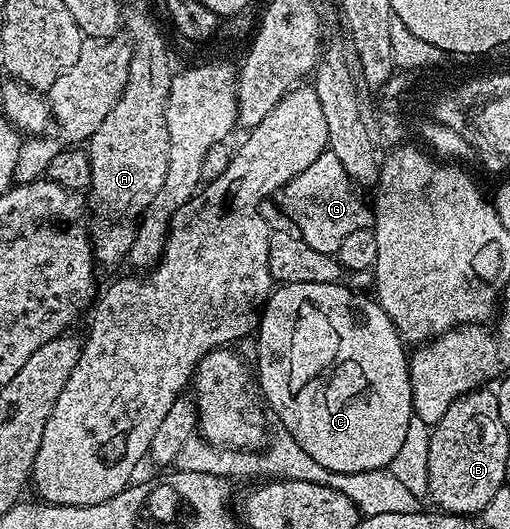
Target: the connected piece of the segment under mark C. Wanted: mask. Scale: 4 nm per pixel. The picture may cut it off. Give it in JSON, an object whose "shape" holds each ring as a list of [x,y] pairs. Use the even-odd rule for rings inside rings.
{"shape":[[[330,282],[329,284],[279,284],[272,289],[271,294],[267,298],[267,303],[263,305],[263,313],[259,316],[259,325],[257,327],[257,339],[259,338],[259,370],[257,366],[257,381],[262,394],[265,399],[266,405],[269,407],[270,413],[276,414],[279,417],[278,425],[282,429],[291,434],[293,440],[297,442],[317,462],[321,464],[322,468],[327,468],[329,472],[339,473],[357,473],[357,472],[369,472],[370,469],[381,469],[383,467],[390,467],[391,461],[394,456],[400,451],[401,444],[404,443],[405,432],[408,431],[409,420],[413,415],[411,409],[411,368],[409,365],[409,354],[405,349],[405,343],[400,338],[397,328],[393,324],[393,320],[389,320],[387,313],[379,306],[378,301],[374,297],[368,296],[366,293],[358,290],[352,290],[346,284],[340,284],[339,282]]]}

